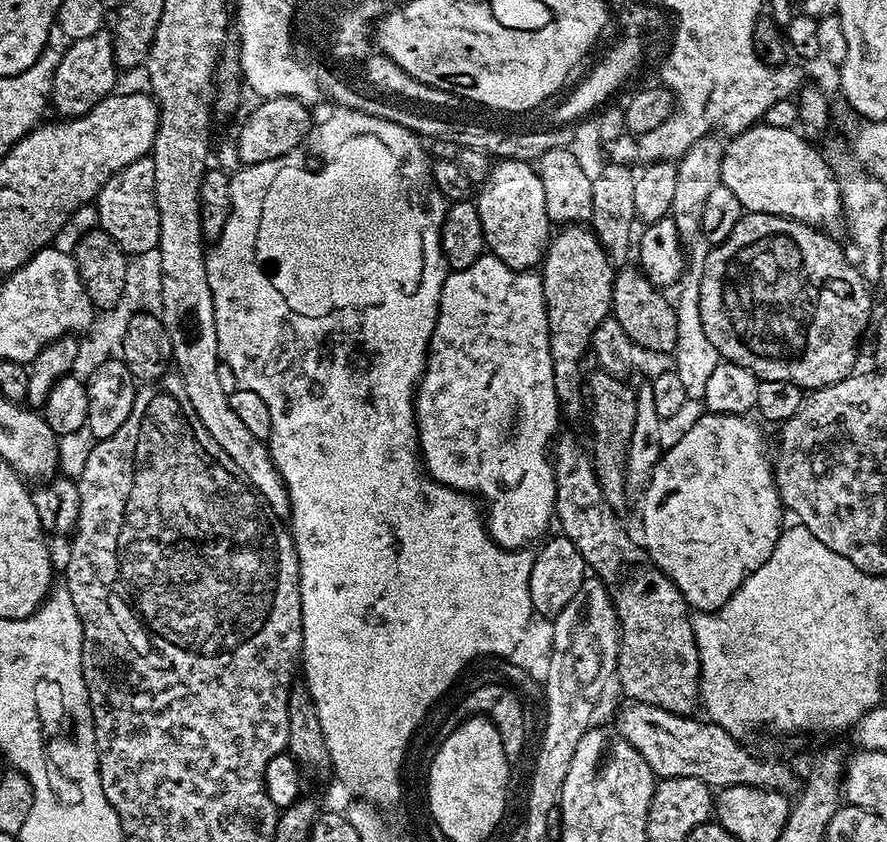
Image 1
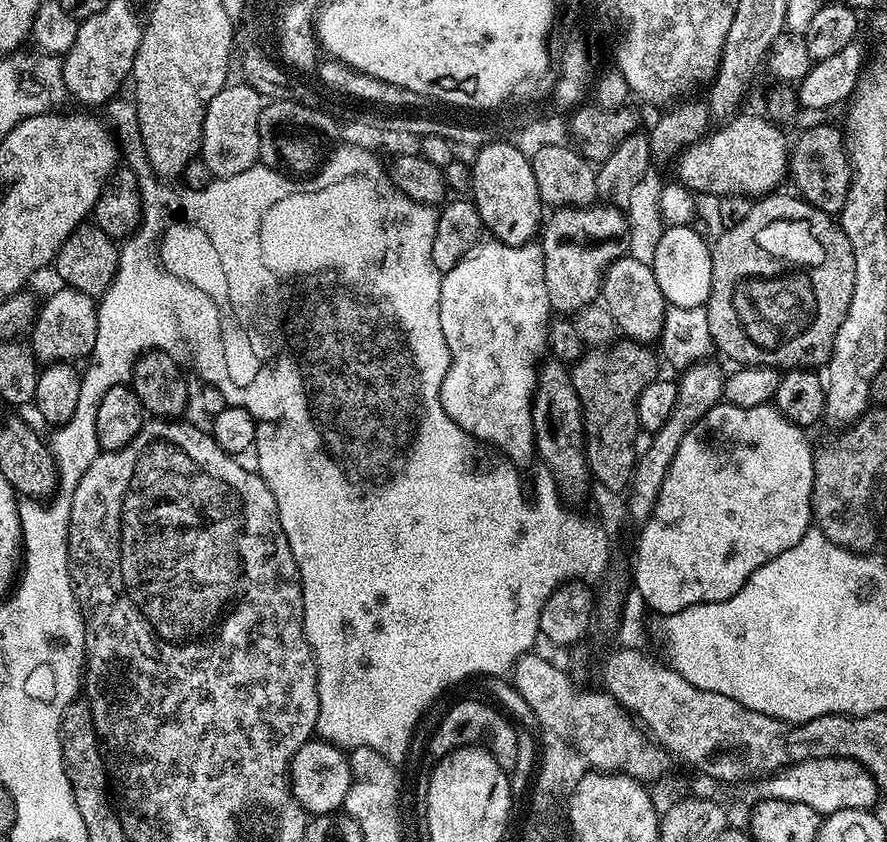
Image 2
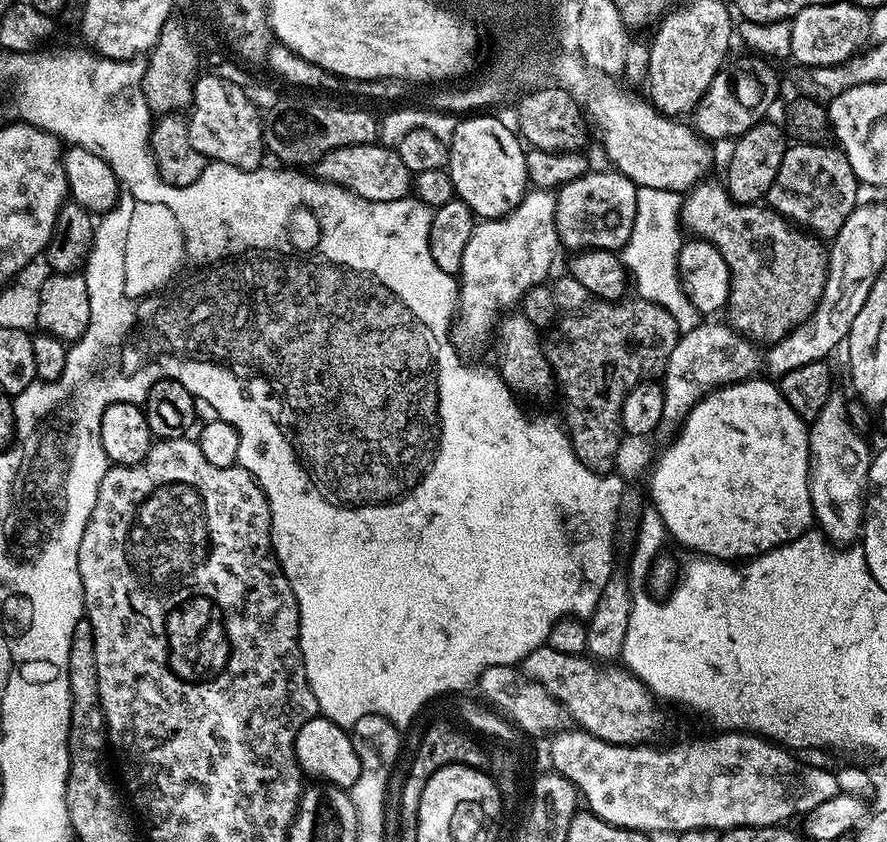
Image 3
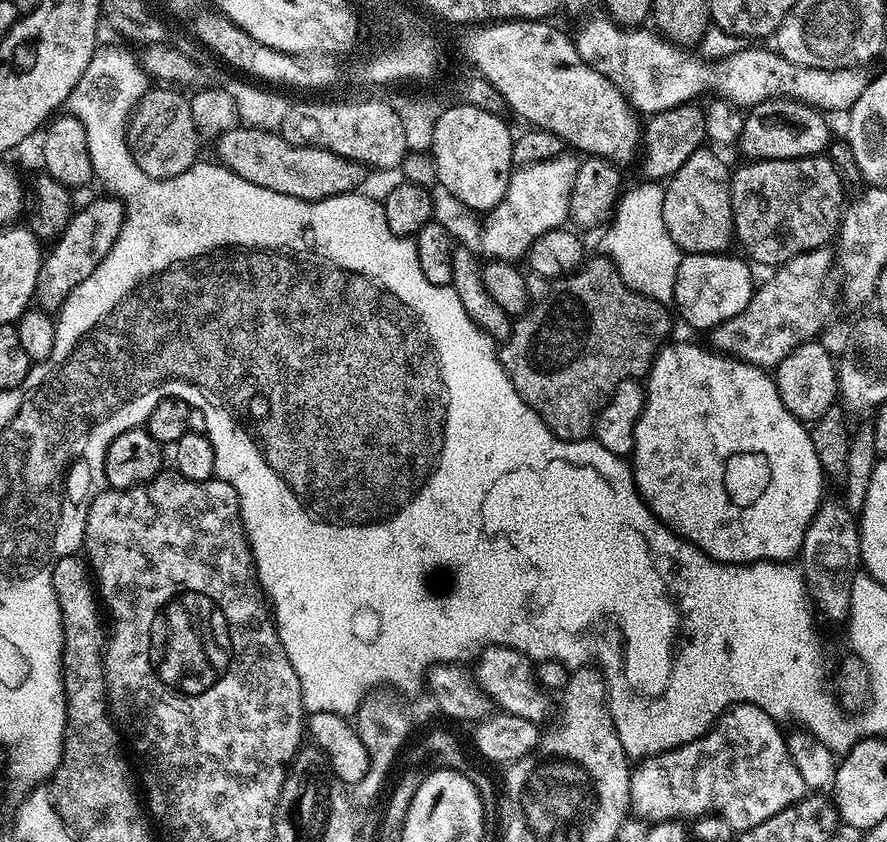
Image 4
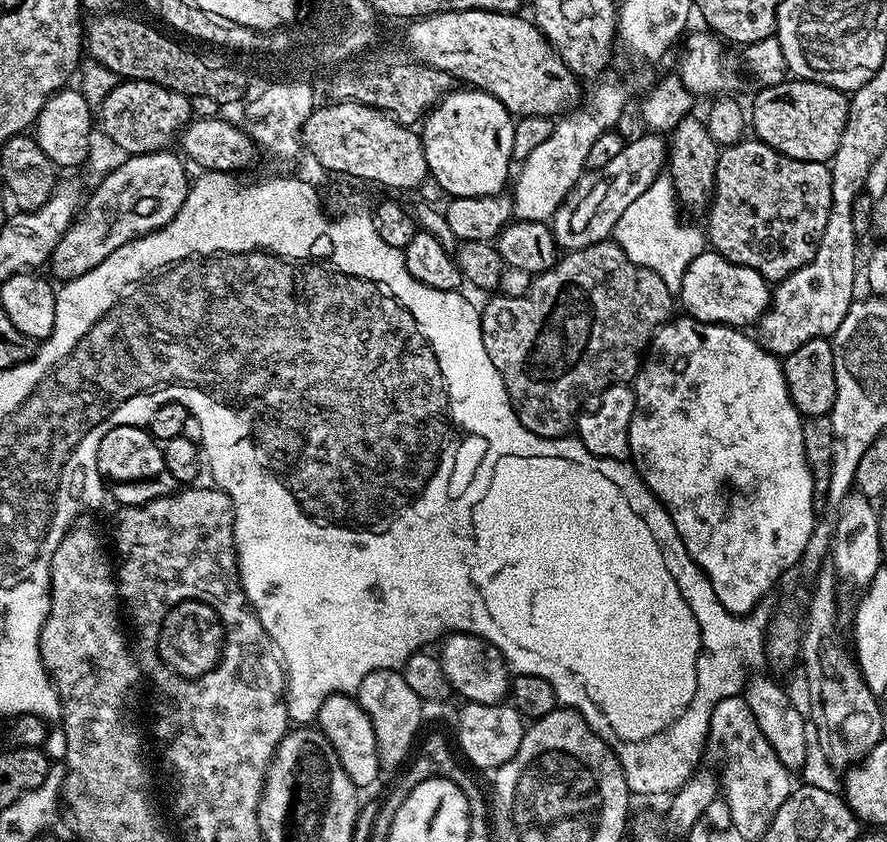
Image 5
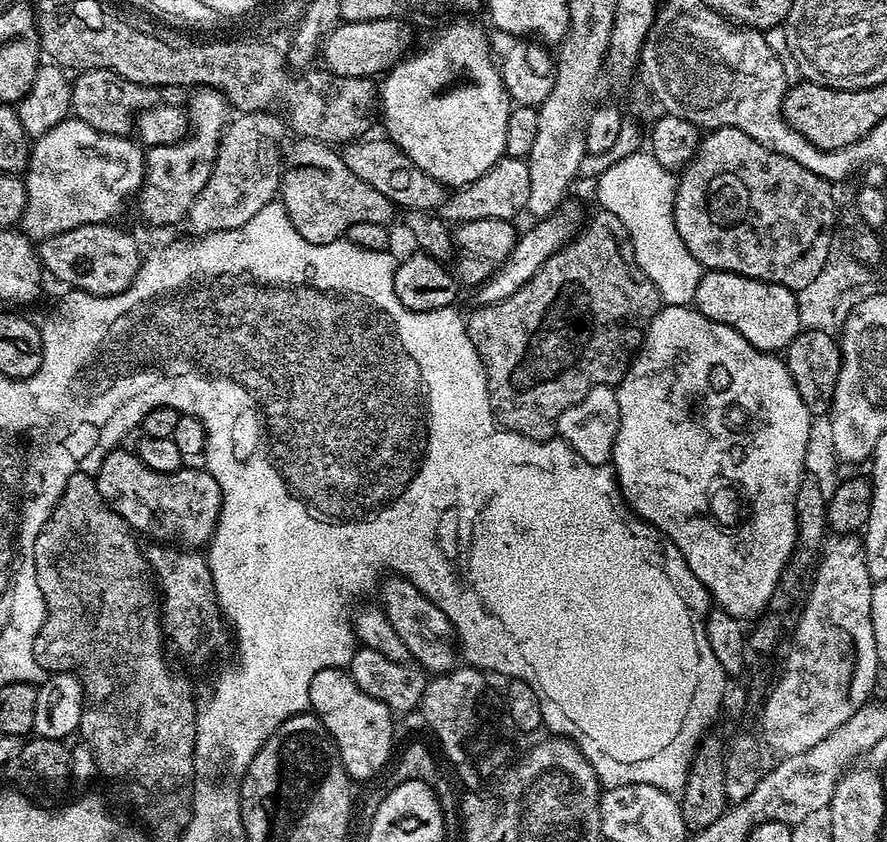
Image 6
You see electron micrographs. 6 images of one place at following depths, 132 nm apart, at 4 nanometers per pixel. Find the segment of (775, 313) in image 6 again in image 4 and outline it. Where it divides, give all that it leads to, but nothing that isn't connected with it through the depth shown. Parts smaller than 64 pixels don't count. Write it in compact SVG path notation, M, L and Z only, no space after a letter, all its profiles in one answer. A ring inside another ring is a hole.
M693 252L681 259L672 299L674 308L680 311L681 318L690 327L711 330L722 322L734 318L734 314L742 314L742 310L746 310L754 291L752 272L739 255L738 257L732 255Z

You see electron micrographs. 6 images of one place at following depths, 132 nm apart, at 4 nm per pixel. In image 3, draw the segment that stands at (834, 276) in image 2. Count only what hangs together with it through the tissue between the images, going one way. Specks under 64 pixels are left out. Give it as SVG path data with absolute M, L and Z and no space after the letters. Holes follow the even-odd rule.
M708 178L697 184L691 192L683 197L680 206L680 222L687 231L688 228L692 231L689 233L691 233L693 237L707 240L709 244L713 244L713 246L722 254L722 258L730 270L732 281L730 282L730 294L728 295L728 303L726 305L726 313L728 312L728 317L726 317L727 323L735 328L741 336L746 336L749 340L759 342L761 345L771 346L783 339L788 332L794 331L798 325L804 324L812 317L812 311L818 306L818 302L822 298L822 290L826 286L829 249L825 247L825 245L824 248L820 245L823 244L821 237L799 226L794 226L791 220L787 220L785 216L778 215L773 208L767 206L761 206L761 208L759 208L758 204L759 203L756 202L750 204L735 203L732 199L732 195L728 193L727 187L725 187L723 183L715 184L715 182L712 181L712 178Z

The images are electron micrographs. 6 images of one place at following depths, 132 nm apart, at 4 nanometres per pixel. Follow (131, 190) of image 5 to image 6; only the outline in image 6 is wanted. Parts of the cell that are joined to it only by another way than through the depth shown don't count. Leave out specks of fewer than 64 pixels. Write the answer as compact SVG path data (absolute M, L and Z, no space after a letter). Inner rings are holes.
M197 88L189 96L192 97L186 103L190 125L187 136L170 146L147 149L144 158L144 182L138 201L140 216L148 224L176 224L189 215L195 198L210 178L219 144L230 123L230 105L218 90Z

